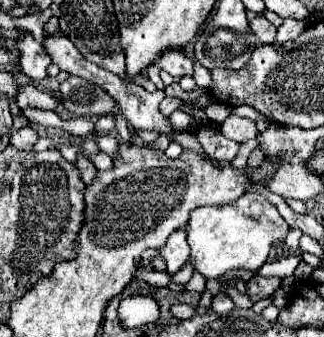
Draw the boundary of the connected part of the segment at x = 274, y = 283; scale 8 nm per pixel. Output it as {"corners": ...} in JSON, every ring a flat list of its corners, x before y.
{"corners":[[254,275,246,283,246,293,250,295,252,301,258,301,258,299,270,297,278,287,280,287,280,279,278,277,260,277,260,275]]}

